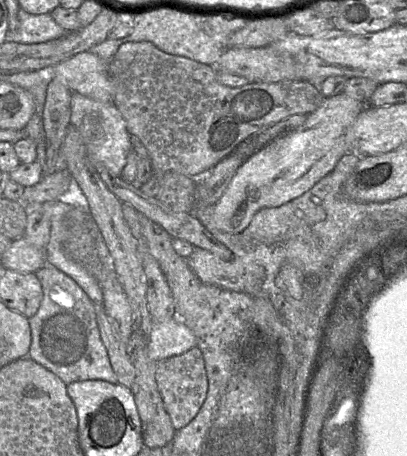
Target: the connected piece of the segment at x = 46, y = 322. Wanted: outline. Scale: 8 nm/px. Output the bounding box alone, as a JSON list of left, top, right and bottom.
[28,264,118,385]

